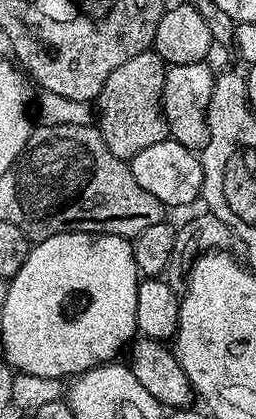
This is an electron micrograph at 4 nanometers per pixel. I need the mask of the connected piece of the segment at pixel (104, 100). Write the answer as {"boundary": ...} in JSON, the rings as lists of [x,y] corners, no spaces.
{"boundary":[[[148,50],[121,62],[99,92],[99,121],[97,127],[105,146],[117,154],[117,158],[130,162],[141,150],[168,139],[167,119],[163,113],[163,87],[168,65],[153,50]]]}

